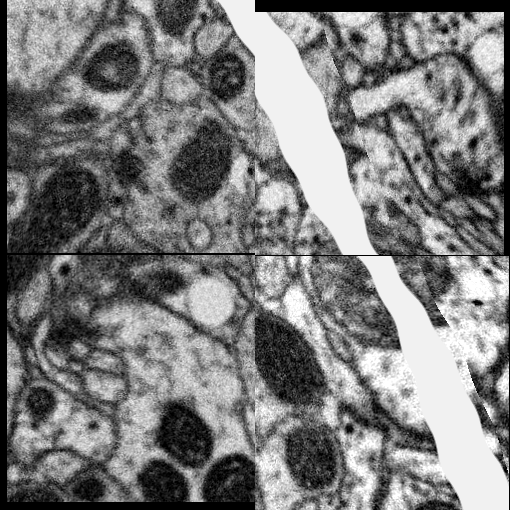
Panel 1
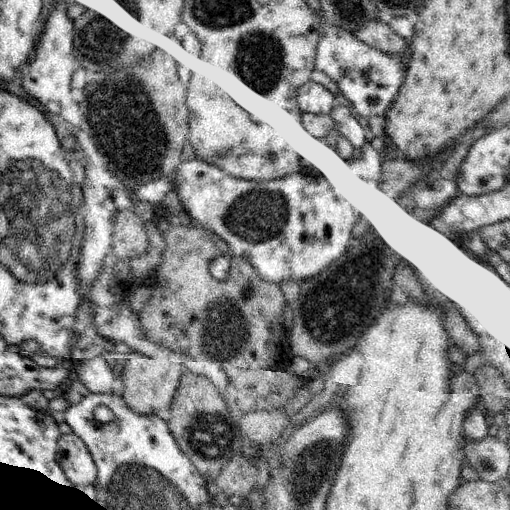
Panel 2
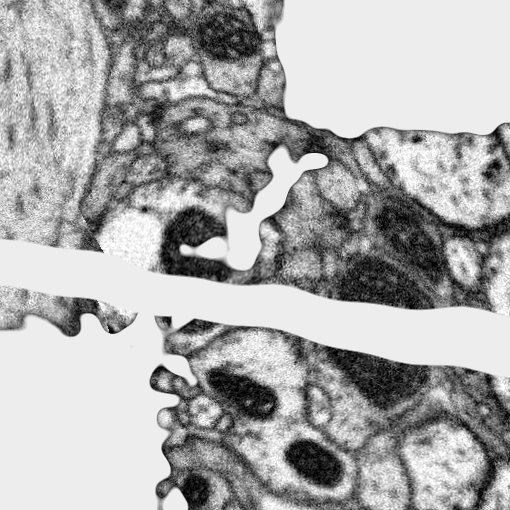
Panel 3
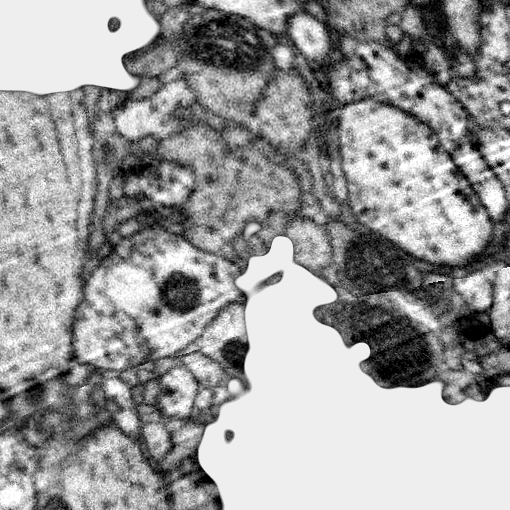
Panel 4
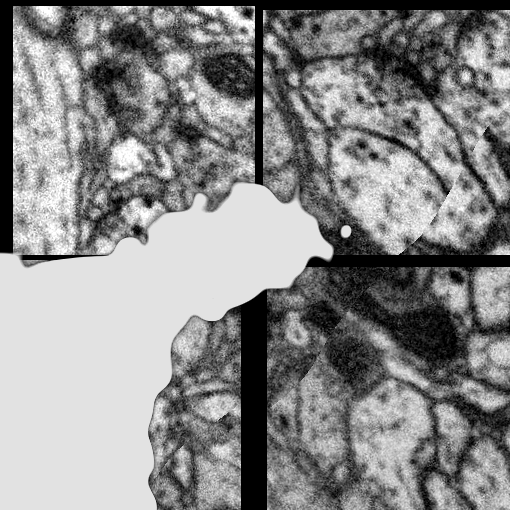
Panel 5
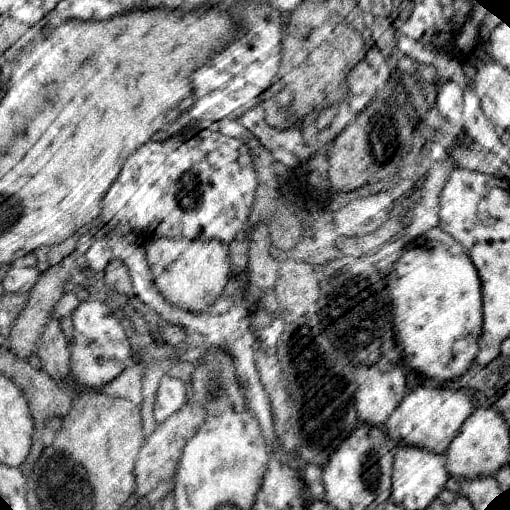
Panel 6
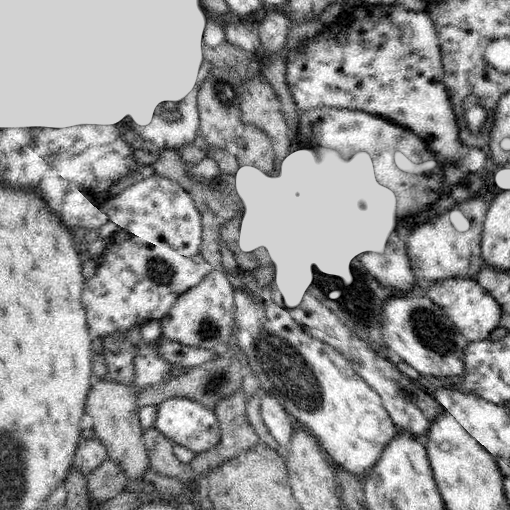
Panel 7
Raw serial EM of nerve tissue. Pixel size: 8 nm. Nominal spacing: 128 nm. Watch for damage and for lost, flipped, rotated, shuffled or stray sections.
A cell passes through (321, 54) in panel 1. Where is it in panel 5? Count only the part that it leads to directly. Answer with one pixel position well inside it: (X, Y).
(271, 142)

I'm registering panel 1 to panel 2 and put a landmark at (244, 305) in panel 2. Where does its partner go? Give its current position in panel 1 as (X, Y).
(171, 201)

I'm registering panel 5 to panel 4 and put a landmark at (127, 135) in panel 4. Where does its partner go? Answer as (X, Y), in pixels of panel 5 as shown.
(125, 126)

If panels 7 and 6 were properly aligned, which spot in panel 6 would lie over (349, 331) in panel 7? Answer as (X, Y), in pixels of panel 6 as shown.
(299, 415)

